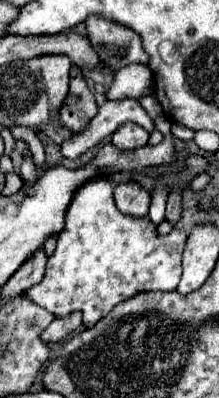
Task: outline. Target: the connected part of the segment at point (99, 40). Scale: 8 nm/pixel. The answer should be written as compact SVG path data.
M89 16L85 26L91 46L107 68L119 70L129 64L149 62L149 56L141 46L141 36L135 30L101 16Z

